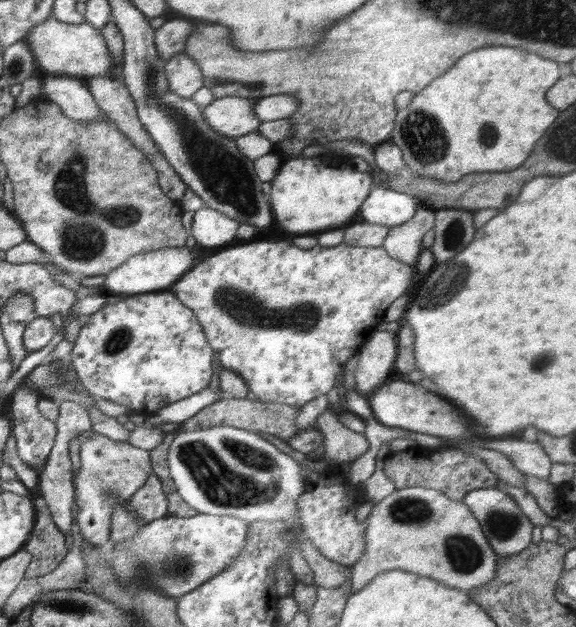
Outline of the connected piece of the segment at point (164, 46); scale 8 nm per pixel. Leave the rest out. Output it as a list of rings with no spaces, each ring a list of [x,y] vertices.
[[[184,18],[166,21],[155,29],[155,47],[159,57],[163,57],[163,61],[167,62],[171,57],[184,51],[187,36],[191,35],[193,26],[194,20]]]

